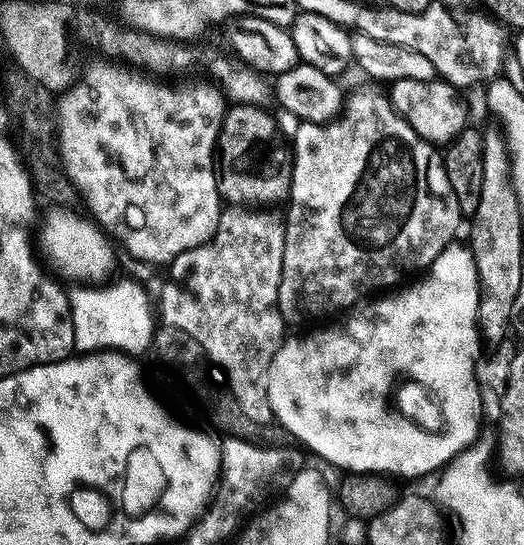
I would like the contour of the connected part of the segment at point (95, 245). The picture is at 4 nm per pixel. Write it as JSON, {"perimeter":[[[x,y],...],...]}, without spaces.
{"perimeter":[[[54,205],[42,219],[42,228],[36,231],[36,239],[42,242],[45,262],[50,262],[49,270],[63,280],[75,279],[78,285],[102,285],[111,278],[114,271],[114,251],[116,247],[105,231],[85,214],[77,215],[69,206]]]}

